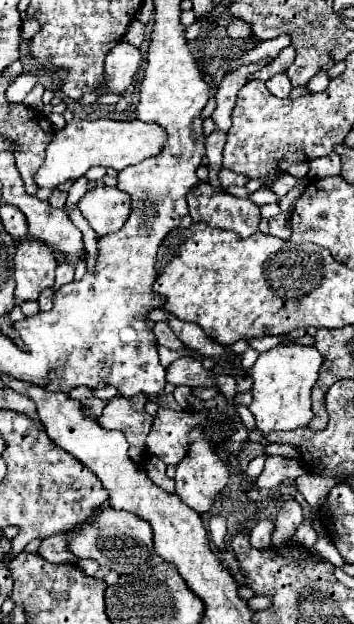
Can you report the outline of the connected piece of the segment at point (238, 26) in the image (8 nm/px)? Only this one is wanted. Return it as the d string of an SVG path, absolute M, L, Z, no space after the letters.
M234 17L230 21L230 25L226 27L226 35L230 39L242 39L242 37L250 37L252 35L252 27L248 25L248 21L240 19L240 17Z

